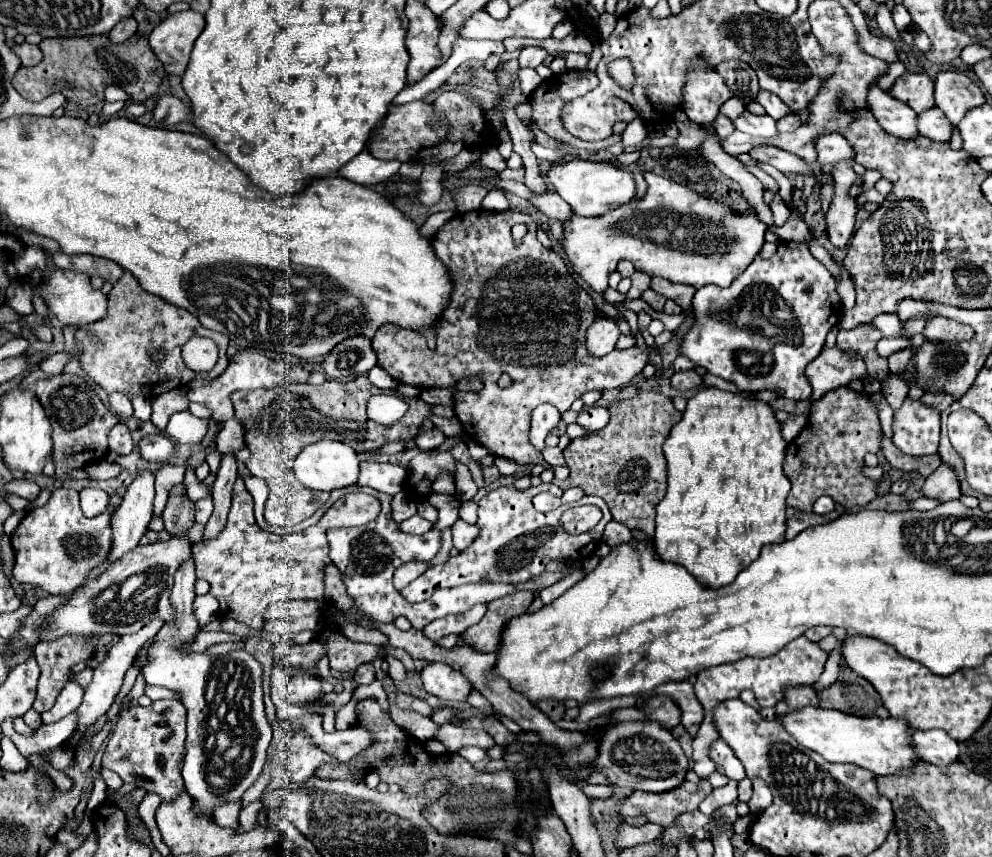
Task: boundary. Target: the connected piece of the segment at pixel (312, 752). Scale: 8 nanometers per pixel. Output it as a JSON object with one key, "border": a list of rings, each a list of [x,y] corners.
{"border":[[[296,734],[290,738],[296,740],[294,746],[288,748],[288,762],[290,762],[290,782],[304,782],[308,780],[314,770],[322,762],[336,762],[336,758],[328,756],[326,752],[318,750],[306,736]]]}

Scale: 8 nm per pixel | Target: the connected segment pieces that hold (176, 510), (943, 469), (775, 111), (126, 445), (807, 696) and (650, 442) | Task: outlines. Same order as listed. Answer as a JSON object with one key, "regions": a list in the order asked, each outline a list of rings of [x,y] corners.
{"regions":[[[[188,496],[168,498],[162,516],[170,536],[184,534],[194,524],[194,502],[190,502]]],[[[940,464],[924,482],[922,486],[922,496],[934,498],[938,502],[950,500],[950,498],[960,498],[960,486],[956,480],[956,474],[952,472],[950,466]]],[[[760,90],[760,96],[758,96],[758,102],[764,106],[766,113],[772,116],[775,120],[784,118],[786,114],[790,114],[792,110],[776,96],[776,94],[770,94],[767,90]]],[[[116,424],[110,430],[108,442],[110,442],[110,450],[114,450],[118,454],[130,454],[134,450],[134,440],[130,436],[128,426],[124,426],[124,424]]],[[[786,686],[784,688],[784,702],[788,704],[788,708],[796,710],[802,706],[818,706],[818,698],[812,686]]],[[[640,392],[638,396],[610,404],[610,422],[604,430],[586,438],[576,438],[566,448],[566,464],[570,478],[556,482],[562,490],[572,486],[582,488],[586,494],[600,496],[616,522],[626,524],[630,530],[644,532],[652,538],[655,532],[655,507],[666,494],[666,460],[662,454],[664,438],[670,428],[682,418],[670,398],[658,392]]]]}

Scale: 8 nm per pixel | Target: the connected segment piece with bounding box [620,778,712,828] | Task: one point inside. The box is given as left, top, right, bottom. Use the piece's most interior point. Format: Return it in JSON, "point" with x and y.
{"point":[662,809]}

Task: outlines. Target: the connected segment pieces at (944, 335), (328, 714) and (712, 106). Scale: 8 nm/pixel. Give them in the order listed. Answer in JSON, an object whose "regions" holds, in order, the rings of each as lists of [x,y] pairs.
{"regions":[[[[936,316],[926,324],[924,336],[928,340],[970,340],[974,338],[974,330],[968,324]]],[[[326,704],[324,706],[324,712],[322,712],[322,718],[324,718],[324,728],[326,732],[334,732],[334,718],[336,718],[336,708],[332,704]]],[[[694,62],[688,70],[688,82],[684,86],[684,112],[696,124],[708,124],[716,120],[718,108],[732,98],[728,86],[716,70],[708,68],[704,62]]]]}

